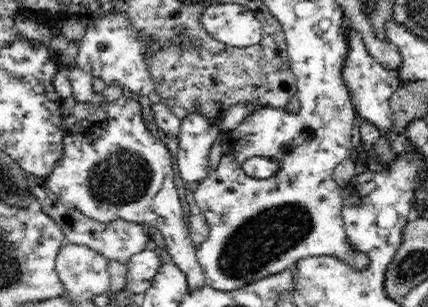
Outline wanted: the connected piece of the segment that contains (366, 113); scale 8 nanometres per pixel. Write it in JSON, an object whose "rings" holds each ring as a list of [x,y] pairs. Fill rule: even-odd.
{"rings":[[[348,28],[348,40],[350,40],[349,55],[345,59],[344,82],[345,86],[349,88],[353,109],[366,122],[374,124],[381,135],[385,135],[389,139],[390,147],[395,156],[410,151],[411,143],[408,141],[406,134],[400,134],[400,132],[390,134],[392,133],[390,97],[403,83],[398,77],[399,71],[386,69],[382,64],[376,62],[376,58],[366,51],[362,37],[354,29]]]}

